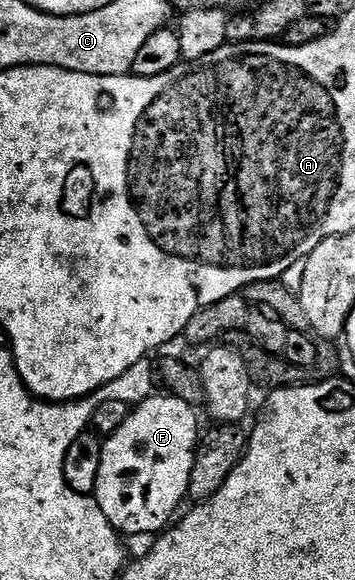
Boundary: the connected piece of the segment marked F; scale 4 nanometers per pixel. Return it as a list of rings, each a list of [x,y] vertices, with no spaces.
[[[151,396],[137,403],[131,409],[128,420],[124,420],[124,424],[120,424],[120,428],[116,428],[116,432],[103,441],[106,443],[102,448],[101,439],[96,434],[87,432],[78,436],[65,453],[64,472],[69,487],[78,494],[92,494],[104,516],[122,536],[157,535],[167,529],[168,523],[179,513],[178,505],[182,501],[185,503],[188,498],[188,480],[200,437],[198,418],[194,415],[197,413],[195,407],[184,400],[169,396],[158,397]]]

